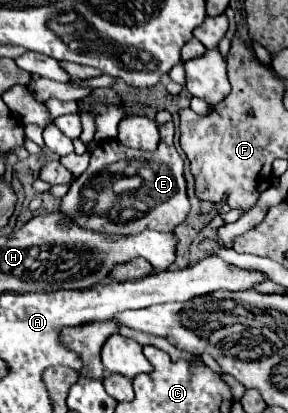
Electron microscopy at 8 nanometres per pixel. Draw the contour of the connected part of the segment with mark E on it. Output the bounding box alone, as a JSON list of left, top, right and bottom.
[58,122,190,236]

